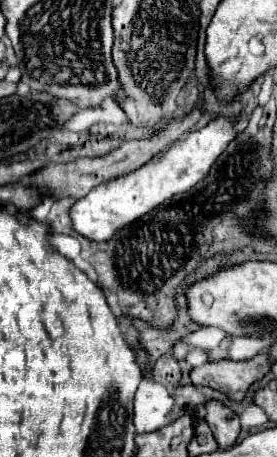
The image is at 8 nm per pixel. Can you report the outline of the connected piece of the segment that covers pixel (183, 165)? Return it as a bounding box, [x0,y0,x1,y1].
[70,117,236,241]

